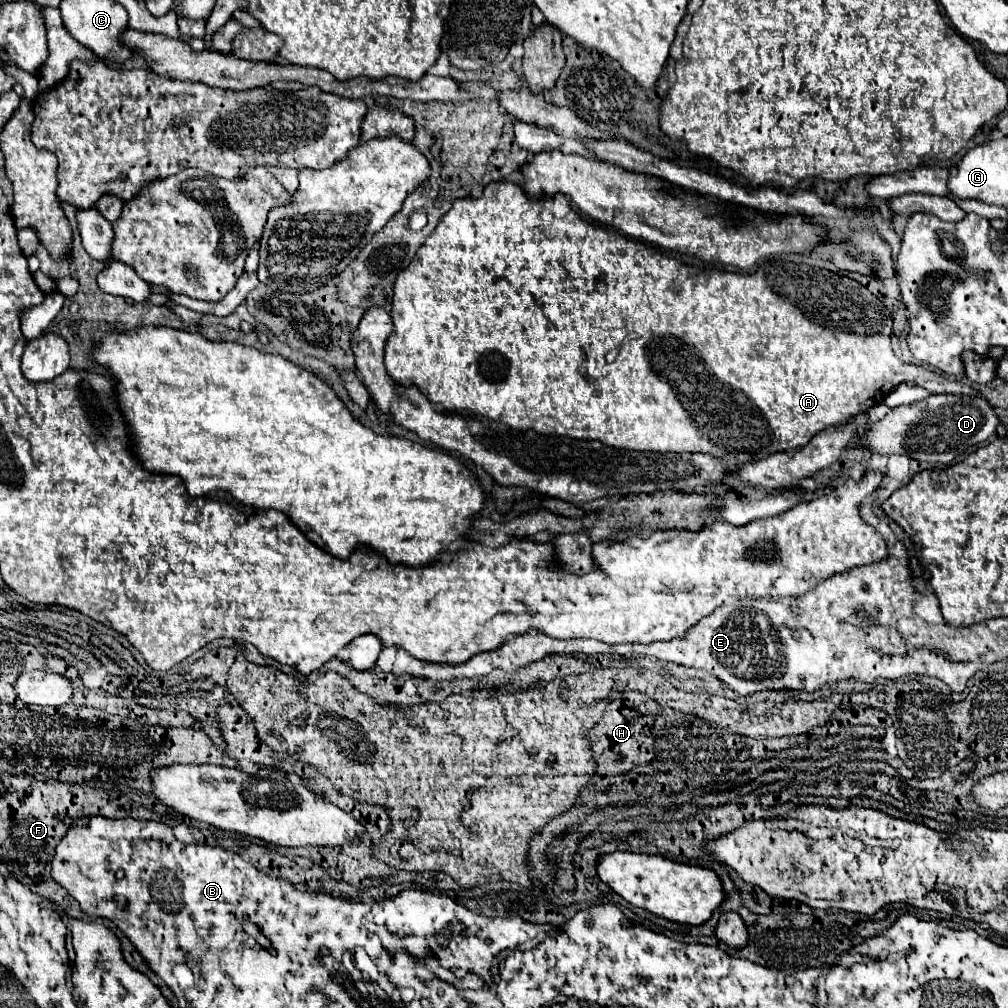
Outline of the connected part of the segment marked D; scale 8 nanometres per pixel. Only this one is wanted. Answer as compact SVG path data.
M930 395L920 403L890 409L890 413L882 421L874 423L872 429L864 433L864 445L876 453L896 453L908 455L918 461L950 465L962 451L978 445L980 441L986 441L996 431L998 423L1000 419L994 413L994 407L982 397Z

